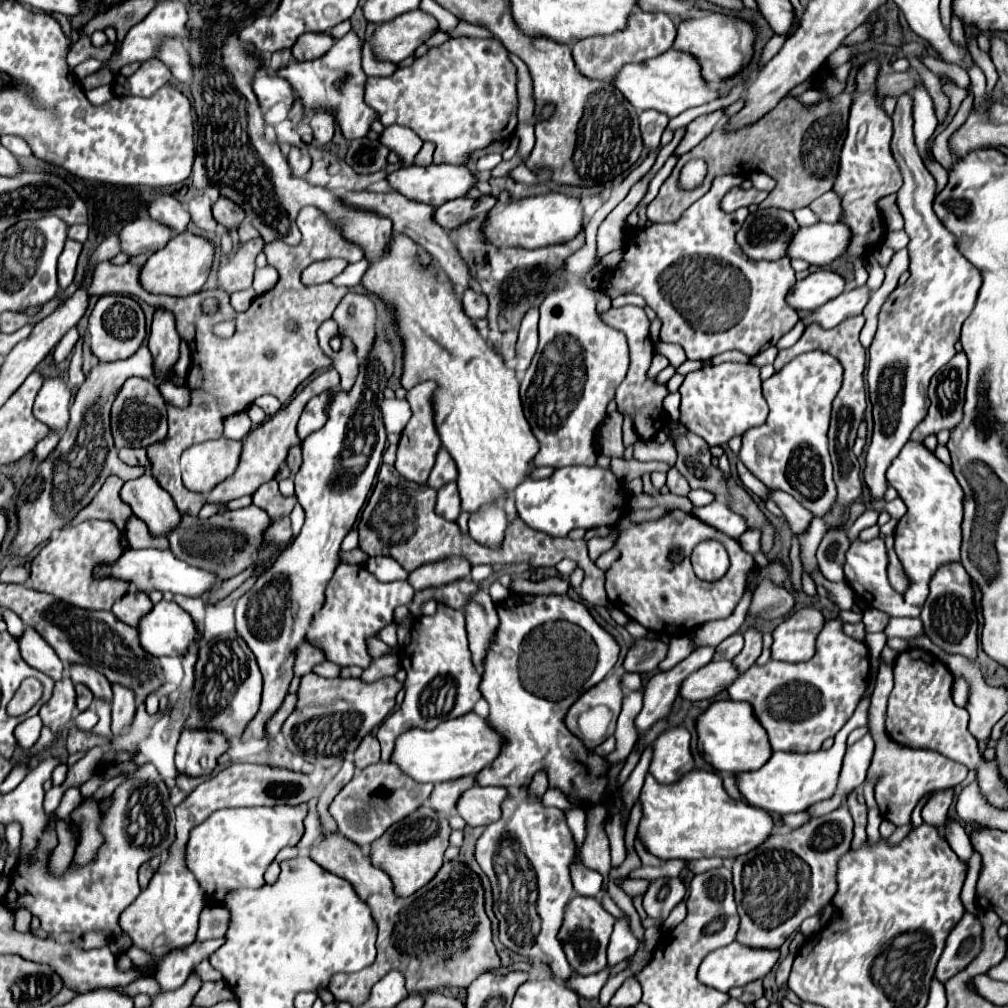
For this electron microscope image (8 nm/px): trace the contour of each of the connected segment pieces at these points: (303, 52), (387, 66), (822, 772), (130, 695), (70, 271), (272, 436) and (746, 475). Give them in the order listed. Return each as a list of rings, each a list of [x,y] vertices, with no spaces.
[[[308,32],[308,34],[300,36],[296,40],[296,44],[292,46],[292,58],[298,62],[320,58],[322,54],[326,54],[330,50],[332,44],[334,44],[334,40],[328,32],[322,32],[322,34],[320,32]]]
[[[368,24],[366,30],[366,44],[362,48],[362,68],[366,72],[366,76],[390,76],[396,70],[396,64],[392,62],[378,62],[372,58],[370,52],[370,40],[372,40],[372,32],[376,30],[376,24]]]
[[[862,700],[858,704],[854,716],[846,722],[834,737],[834,746],[830,750],[818,750],[818,752],[808,752],[808,754],[772,752],[768,764],[764,764],[760,770],[738,772],[736,774],[736,786],[740,790],[740,796],[750,806],[762,808],[768,814],[802,812],[808,806],[832,796],[832,792],[836,790],[836,780],[840,776],[848,735],[858,726],[868,726],[868,706],[870,706],[870,700]]]
[[[112,684],[112,732],[120,734],[124,724],[134,718],[134,692],[122,684]]]
[[[66,240],[64,250],[62,250],[60,258],[58,258],[58,284],[60,284],[60,288],[66,288],[66,286],[72,284],[80,250],[82,250],[80,242]]]
[[[330,368],[330,370],[322,372],[322,374],[316,376],[310,384],[306,384],[306,386],[302,388],[302,392],[298,392],[290,404],[286,404],[280,412],[276,412],[274,416],[270,416],[268,420],[264,420],[258,428],[250,430],[248,436],[244,438],[244,448],[242,448],[240,462],[238,462],[234,474],[228,476],[226,480],[222,480],[220,484],[216,484],[216,486],[208,492],[206,504],[226,504],[226,502],[230,502],[230,500],[234,500],[234,498],[240,498],[240,496],[246,496],[246,494],[252,496],[260,484],[272,480],[272,478],[276,476],[280,464],[286,460],[288,450],[290,450],[292,446],[296,446],[296,444],[302,442],[302,440],[298,438],[298,434],[296,434],[296,424],[298,424],[298,418],[300,418],[304,406],[308,404],[308,400],[310,400],[312,396],[320,394],[322,390],[338,388],[338,384],[340,384],[340,376],[338,376],[336,370]]]
[[[738,462],[738,476],[740,476],[740,480],[742,480],[742,484],[752,492],[752,494],[756,494],[756,496],[760,496],[760,498],[764,498],[766,500],[766,496],[768,496],[768,492],[770,492],[770,488],[768,486],[764,486],[742,462]]]

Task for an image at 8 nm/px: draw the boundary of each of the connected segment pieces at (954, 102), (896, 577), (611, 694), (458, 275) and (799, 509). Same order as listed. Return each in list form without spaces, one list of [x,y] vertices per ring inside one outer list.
[[[940,78],[943,92],[950,99],[950,109],[948,115],[943,122],[943,125],[948,125],[955,114],[958,111],[958,107],[961,105],[962,101],[968,96],[968,93],[965,89],[958,87],[955,83],[948,81],[946,79]]]
[[[892,538],[886,540],[886,548],[888,548],[888,558],[890,558],[888,578],[892,580],[892,588],[896,588],[900,594],[904,594],[904,592],[908,590],[908,586],[910,586],[910,580],[908,580],[904,568],[902,568],[900,558],[898,558],[896,552],[894,552],[894,542],[892,542]]]
[[[608,674],[600,684],[596,684],[594,688],[590,688],[588,692],[584,692],[568,710],[566,714],[566,728],[578,736],[578,716],[592,708],[592,706],[598,706],[598,704],[604,704],[612,710],[614,714],[614,720],[616,716],[620,714],[620,706],[622,706],[622,698],[624,698],[624,692],[622,692],[622,686],[620,686],[620,676],[618,674]]]
[[[370,190],[346,192],[342,196],[342,200],[346,204],[350,204],[350,206],[358,206],[358,208],[364,208],[364,210],[372,210],[376,214],[382,214],[382,216],[390,218],[392,224],[394,224],[394,228],[398,232],[410,236],[418,246],[422,246],[436,260],[436,264],[452,280],[452,284],[462,286],[462,288],[468,288],[470,286],[468,268],[464,268],[464,262],[460,260],[460,254],[456,252],[456,246],[454,246],[452,238],[448,236],[448,232],[434,222],[434,218],[432,218],[434,208],[432,206],[428,206],[428,204],[416,204],[414,200],[406,200],[404,196],[398,196],[398,192],[382,192],[382,194],[376,194],[376,192],[370,192]]]
[[[772,490],[770,500],[774,500],[782,508],[782,512],[784,512],[784,516],[786,516],[786,520],[788,520],[794,534],[804,534],[808,530],[814,514],[810,510],[806,510],[796,498],[792,498],[792,496],[784,494],[784,492]]]

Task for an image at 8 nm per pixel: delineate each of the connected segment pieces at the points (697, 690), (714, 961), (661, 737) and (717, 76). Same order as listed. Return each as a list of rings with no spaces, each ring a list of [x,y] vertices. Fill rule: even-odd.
[[[722,660],[722,662],[710,662],[696,672],[692,672],[686,678],[686,684],[682,682],[680,686],[680,696],[690,702],[714,698],[722,690],[726,690],[734,680],[738,672],[732,662]]]
[[[732,942],[724,948],[718,948],[716,952],[710,952],[700,968],[698,968],[698,980],[710,988],[716,988],[716,990],[722,990],[722,992],[728,992],[732,986],[744,986],[752,980],[758,980],[758,978],[764,978],[772,968],[774,964],[780,960],[780,954],[778,950],[754,950],[754,948],[748,948],[748,946],[742,946],[738,942]]]
[[[670,726],[662,730],[650,746],[652,760],[648,772],[660,784],[672,784],[694,768],[690,754],[690,732],[684,726]]]
[[[708,14],[700,18],[688,18],[678,24],[678,36],[672,44],[674,50],[692,54],[700,64],[700,74],[708,87],[719,90],[726,78],[738,74],[754,54],[756,30],[750,22],[744,22],[726,14]]]

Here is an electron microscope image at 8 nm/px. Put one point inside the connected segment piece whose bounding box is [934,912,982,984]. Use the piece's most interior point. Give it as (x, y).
(965, 941)

